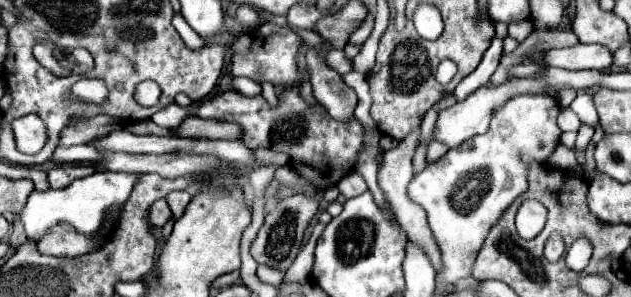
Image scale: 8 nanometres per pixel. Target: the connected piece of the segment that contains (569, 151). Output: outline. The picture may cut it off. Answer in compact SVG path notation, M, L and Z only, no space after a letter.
M557 142L553 154L549 156L547 160L553 168L565 168L565 170L571 170L573 166L577 166L577 158L575 158L575 150L573 148L567 148L565 144Z

